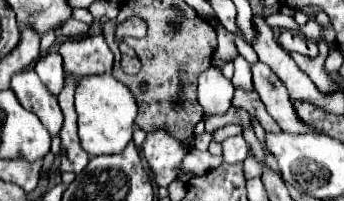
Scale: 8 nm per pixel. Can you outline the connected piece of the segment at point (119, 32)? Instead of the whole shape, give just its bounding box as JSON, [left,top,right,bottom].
[116,16,146,43]

